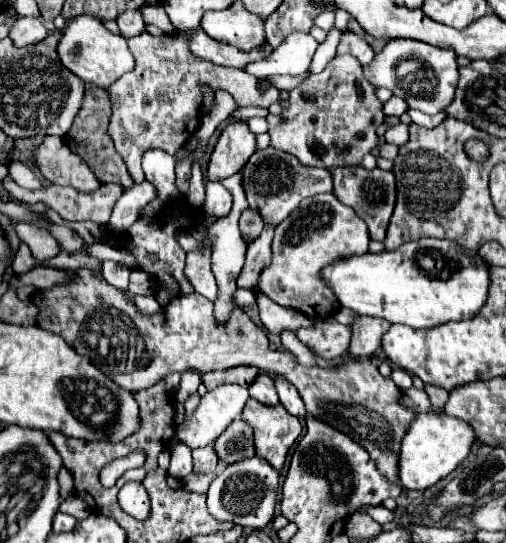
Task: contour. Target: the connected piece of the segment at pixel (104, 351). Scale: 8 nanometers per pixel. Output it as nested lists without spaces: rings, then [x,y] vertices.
[[[77,271],[77,279],[69,285],[37,291],[33,301],[39,307],[37,325],[41,329],[61,335],[69,347],[89,357],[101,373],[109,375],[111,381],[127,391],[147,389],[161,377],[187,369],[207,373],[213,369],[253,365],[265,373],[283,375],[297,387],[311,415],[347,433],[365,447],[379,471],[391,483],[397,483],[401,433],[407,431],[415,413],[399,405],[401,389],[389,377],[383,377],[371,361],[351,361],[337,371],[305,367],[287,351],[271,351],[267,333],[257,327],[243,309],[233,309],[229,321],[219,323],[213,313],[213,303],[199,293],[183,295],[159,313],[145,317],[121,291],[95,277],[91,271]]]

